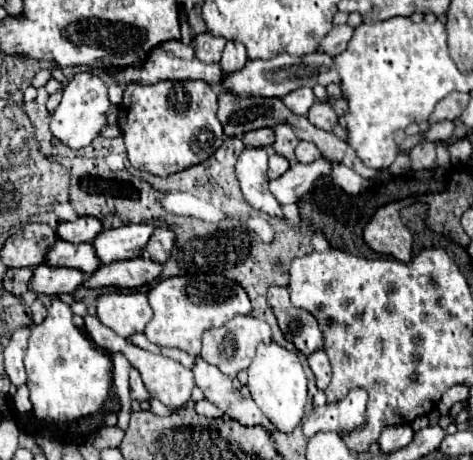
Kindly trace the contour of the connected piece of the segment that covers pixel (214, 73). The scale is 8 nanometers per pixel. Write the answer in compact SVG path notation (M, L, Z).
M167 41L161 43L159 47L155 47L155 51L151 51L151 59L147 59L147 63L143 63L143 67L127 67L127 71L115 71L115 75L111 75L119 85L127 85L127 83L159 83L159 81L185 81L185 79L201 79L209 85L219 85L223 79L223 71L219 65L207 65L203 61L199 61L195 57L195 53L191 51L191 45L183 43L183 41Z

